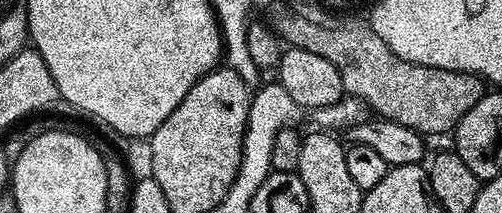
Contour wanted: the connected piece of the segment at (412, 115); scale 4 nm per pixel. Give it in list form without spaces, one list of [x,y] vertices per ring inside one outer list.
[[[295,16],[294,23],[291,46],[310,49],[310,53],[326,57],[326,61],[338,69],[345,92],[353,99],[361,99],[369,112],[398,125],[406,125],[406,129],[414,129],[425,137],[447,136],[455,131],[458,121],[462,121],[486,93],[485,80],[478,75],[434,69],[398,57],[398,53],[374,33],[367,18],[336,17],[331,25],[321,26]]]

